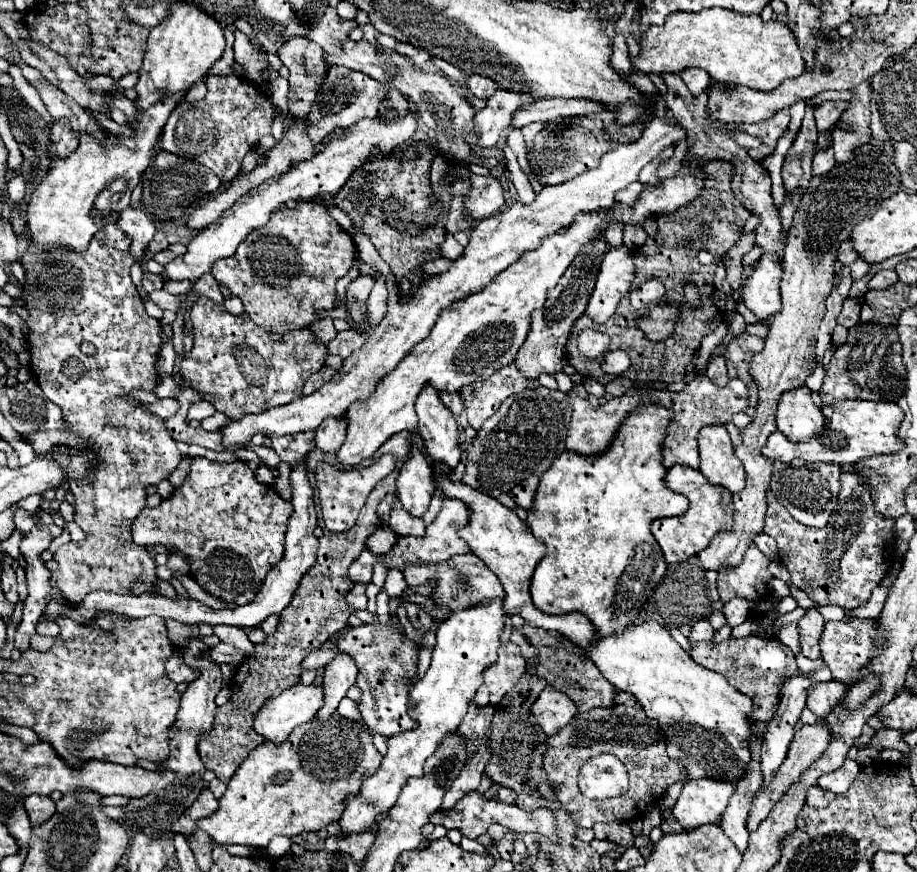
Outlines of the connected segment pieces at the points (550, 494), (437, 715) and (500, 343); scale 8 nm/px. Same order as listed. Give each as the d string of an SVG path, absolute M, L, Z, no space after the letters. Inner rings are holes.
M644 403L622 421L606 453L584 457L564 451L540 477L534 507L528 513L532 535L548 547L546 557L534 571L530 587L532 601L540 611L552 615L580 611L602 635L638 625L646 621L648 615L656 615L662 623L664 619L668 619L668 623L694 623L698 619L696 615L706 615L706 611L710 611L710 597L704 581L706 571L700 567L698 559L690 557L688 565L684 565L684 573L678 573L678 579L664 579L668 563L650 531L654 519L676 517L688 511L688 499L670 491L664 483L666 467L662 465L662 447L672 417L670 409L660 403Z
M494 599L490 603L482 603L480 607L450 613L450 617L438 627L438 641L432 653L430 667L410 691L410 699L414 703L410 713L418 721L418 725L414 731L398 733L388 739L388 755L384 757L382 765L374 775L362 779L358 797L346 803L346 811L340 819L344 833L370 831L374 819L396 803L406 779L424 775L422 767L426 759L434 755L444 737L458 729L462 717L468 711L468 701L482 685L484 669L496 661L496 649L500 647L504 619L506 613L502 609L502 599Z
M688 153L686 157L688 163L682 163L676 177L662 179L662 185L658 187L646 187L636 199L634 207L614 203L610 209L602 209L590 215L578 215L566 233L546 237L538 249L522 255L516 263L498 273L486 287L472 295L466 295L464 299L454 301L448 309L442 309L430 335L414 345L414 349L392 373L384 377L384 381L368 399L350 407L350 411L346 413L348 435L338 449L338 461L346 467L356 467L358 463L370 459L378 451L378 447L392 435L406 429L414 431L418 425L418 417L414 411L416 395L426 385L434 387L438 393L460 391L462 385L482 381L486 379L486 375L490 375L490 371L512 363L530 331L532 311L544 305L546 291L558 283L566 267L580 253L582 245L594 241L612 221L620 221L624 225L644 225L644 219L656 217L660 213L672 213L700 195L706 183L706 175L700 169L706 159L692 153Z

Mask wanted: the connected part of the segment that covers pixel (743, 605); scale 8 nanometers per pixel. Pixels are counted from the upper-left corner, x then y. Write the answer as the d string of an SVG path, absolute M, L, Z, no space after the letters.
M730 599L724 609L722 609L724 617L726 617L726 625L728 627L736 627L742 625L748 619L748 603L744 599Z

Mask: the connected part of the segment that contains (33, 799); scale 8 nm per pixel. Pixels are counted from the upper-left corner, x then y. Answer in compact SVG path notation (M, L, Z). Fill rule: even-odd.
M28 795L28 797L24 797L24 807L26 807L26 813L28 813L32 825L44 823L54 815L54 801L50 797Z

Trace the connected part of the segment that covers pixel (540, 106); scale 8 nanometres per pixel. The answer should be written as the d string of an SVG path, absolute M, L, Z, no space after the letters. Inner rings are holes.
M538 99L532 105L526 105L514 113L512 127L524 127L534 121L558 121L574 115L588 115L594 111L606 111L604 105L588 99Z

